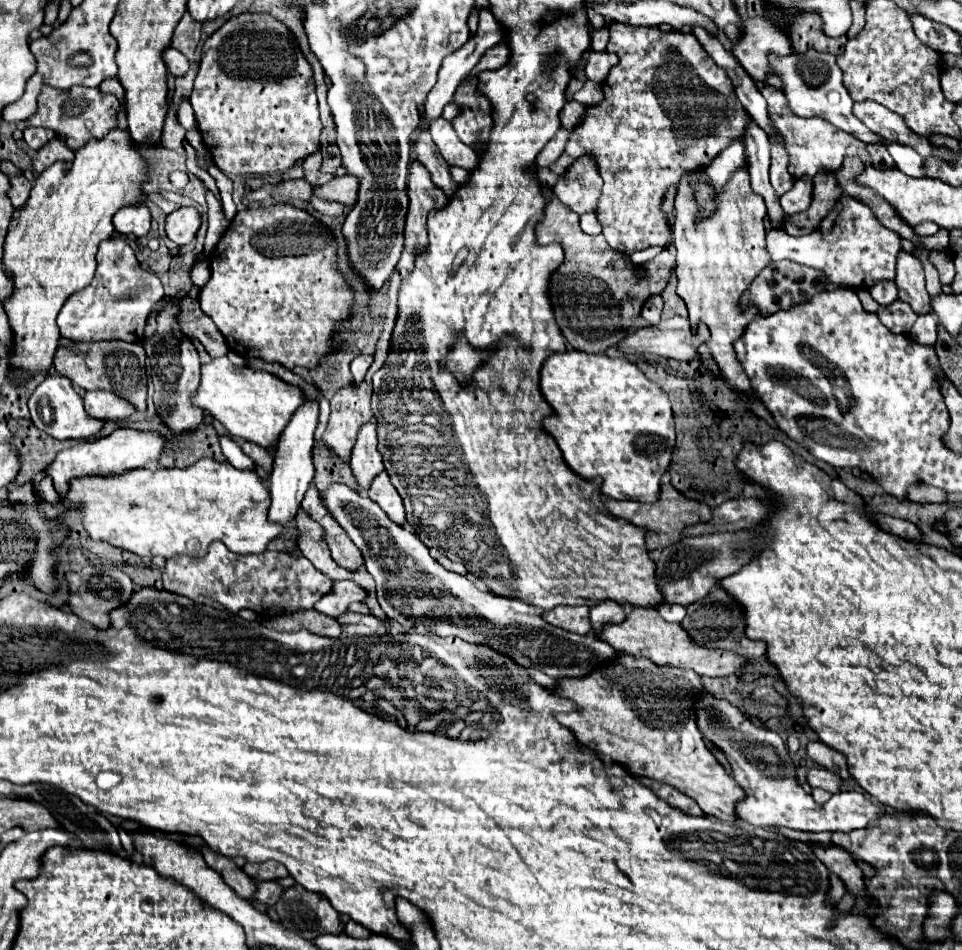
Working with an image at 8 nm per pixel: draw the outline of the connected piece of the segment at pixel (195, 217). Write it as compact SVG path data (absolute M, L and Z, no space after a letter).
M179 208L165 220L165 234L175 244L189 244L201 226L201 218L195 208Z

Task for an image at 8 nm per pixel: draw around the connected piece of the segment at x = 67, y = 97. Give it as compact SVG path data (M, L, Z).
M43 86L37 98L37 110L25 120L25 126L51 128L59 138L65 140L65 144L71 150L77 150L85 146L91 138L101 140L111 130L115 130L119 126L119 112L121 112L121 102L111 94L107 96L101 94L99 88L73 86L69 90L57 90L51 86Z

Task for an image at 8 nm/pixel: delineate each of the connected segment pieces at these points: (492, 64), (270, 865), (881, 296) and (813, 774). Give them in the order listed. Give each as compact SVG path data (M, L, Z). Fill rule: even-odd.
M505 42L489 48L489 50L481 56L479 64L467 74L467 78L477 78L483 70L499 70L499 68L503 68L505 62L509 62L509 54L511 54L511 52L509 52L509 46L505 46Z
M247 862L247 864L243 866L243 870L245 870L253 880L259 880L259 882L279 880L279 878L289 876L287 868L283 868L283 866L281 866L281 864L277 864L277 862L261 862L261 864Z
M885 280L885 282L875 284L873 288L869 288L869 292L871 292L873 300L877 304L881 304L881 306L889 306L889 304L893 304L897 300L897 286L895 286L895 282L887 282Z
M811 768L807 772L807 782L811 784L811 788L823 788L827 792L839 792L841 786L841 778L835 772L829 772L827 768Z

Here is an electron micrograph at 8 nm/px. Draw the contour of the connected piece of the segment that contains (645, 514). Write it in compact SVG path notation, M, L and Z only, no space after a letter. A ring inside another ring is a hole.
M663 484L663 494L659 496L659 500L655 504L641 504L641 502L633 502L633 500L607 500L605 506L613 516L623 518L627 522L633 522L635 526L647 528L647 548L649 550L655 550L659 546L667 548L667 546L681 540L681 532L687 526L711 520L711 508L707 504L685 498L671 484Z

